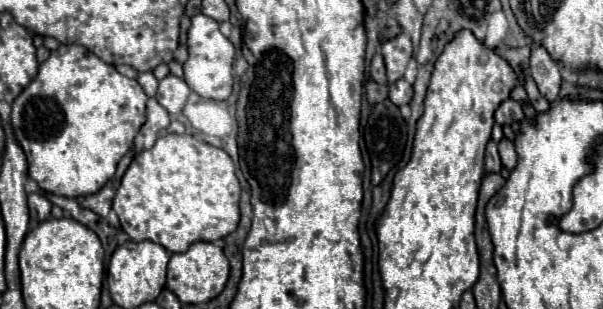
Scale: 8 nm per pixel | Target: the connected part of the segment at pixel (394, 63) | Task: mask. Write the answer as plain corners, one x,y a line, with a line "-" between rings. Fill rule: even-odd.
402,32
400,36
382,42
380,50
382,50
384,62
386,62
386,70
388,70
388,84
394,84
396,80
400,80
404,76
404,70
412,58
410,36
406,32

